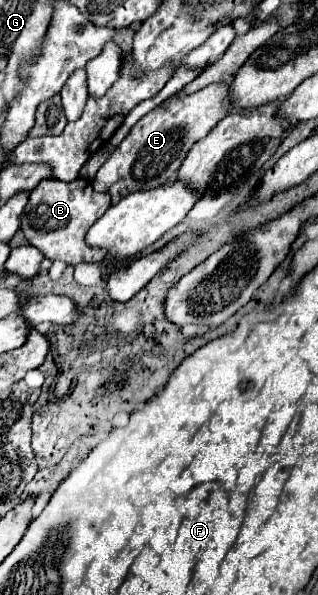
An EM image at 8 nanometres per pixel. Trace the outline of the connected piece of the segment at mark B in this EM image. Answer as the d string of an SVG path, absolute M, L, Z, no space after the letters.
M77 178L73 182L49 180L41 182L29 198L27 210L21 216L21 230L29 244L39 248L51 260L63 260L71 266L79 262L101 262L107 254L105 248L91 248L85 242L85 234L93 222L97 222L103 212L111 206L109 194L99 194L93 190L89 180Z

